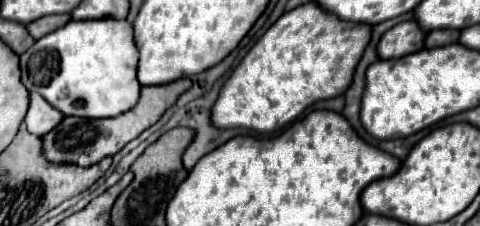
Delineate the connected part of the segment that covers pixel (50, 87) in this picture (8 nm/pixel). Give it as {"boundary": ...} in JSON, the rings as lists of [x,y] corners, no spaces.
{"boundary":[[[96,19],[96,21],[70,21],[64,27],[38,39],[26,53],[20,55],[22,83],[28,91],[38,91],[48,103],[54,103],[64,115],[76,115],[86,119],[116,117],[130,111],[140,99],[140,83],[136,79],[138,71],[138,49],[134,43],[132,25],[118,19]]]}

